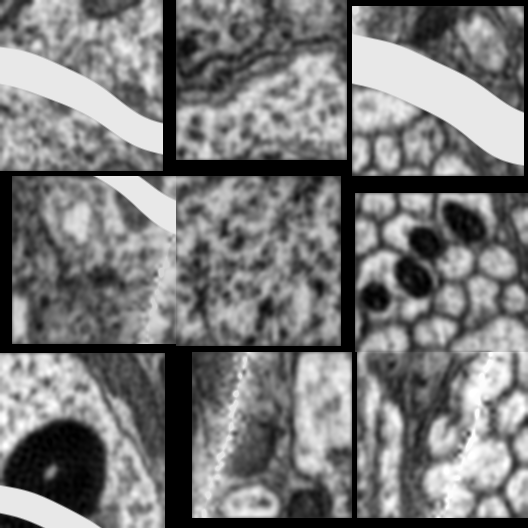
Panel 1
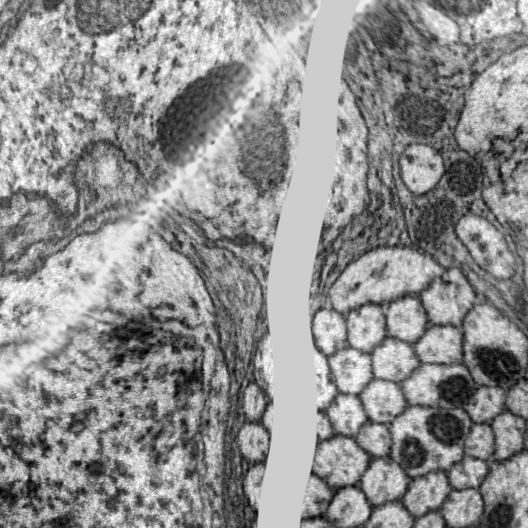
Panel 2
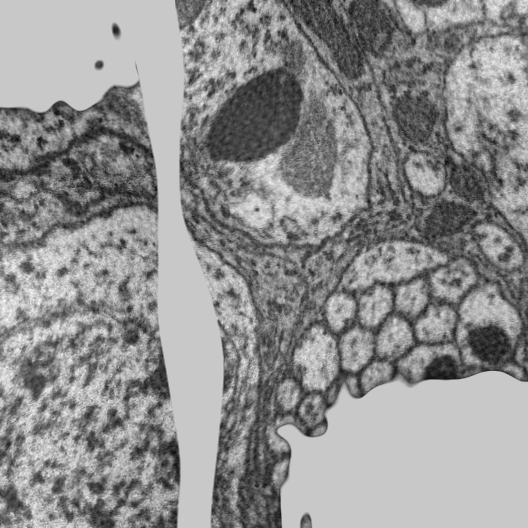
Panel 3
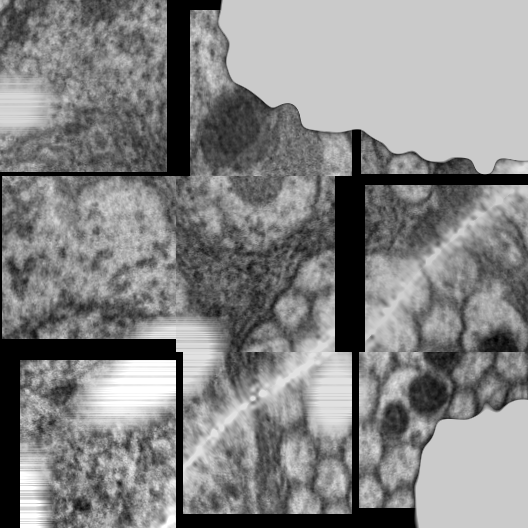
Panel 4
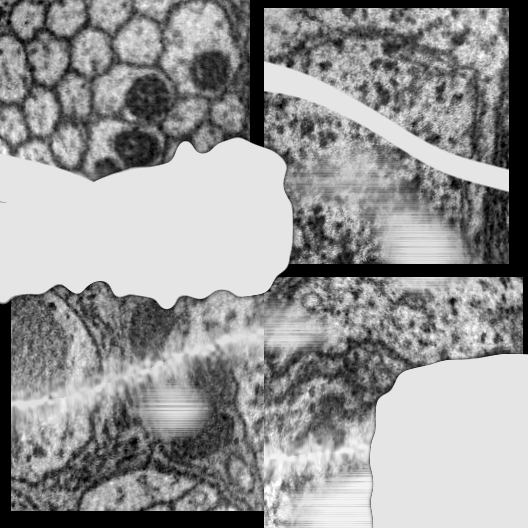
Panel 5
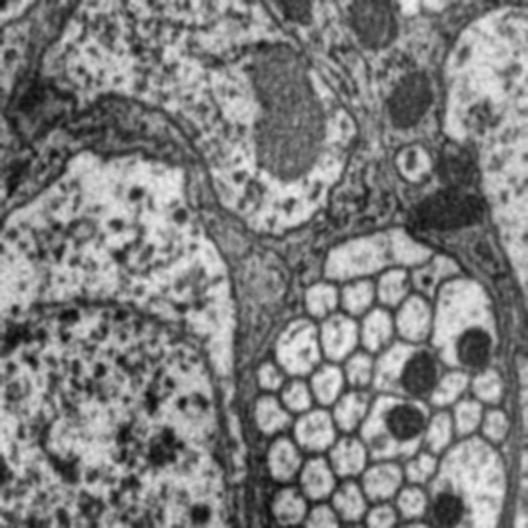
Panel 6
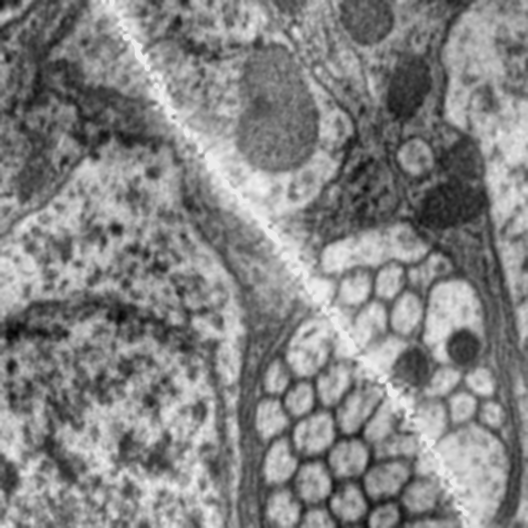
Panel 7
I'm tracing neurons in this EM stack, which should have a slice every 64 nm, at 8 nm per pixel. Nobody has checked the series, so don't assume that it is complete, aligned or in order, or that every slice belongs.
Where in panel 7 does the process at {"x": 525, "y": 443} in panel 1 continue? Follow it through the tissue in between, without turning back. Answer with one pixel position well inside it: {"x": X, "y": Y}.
{"x": 359, "y": 403}

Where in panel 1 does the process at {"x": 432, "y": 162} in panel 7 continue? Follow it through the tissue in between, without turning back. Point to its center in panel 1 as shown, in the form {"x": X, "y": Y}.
{"x": 251, "y": 509}

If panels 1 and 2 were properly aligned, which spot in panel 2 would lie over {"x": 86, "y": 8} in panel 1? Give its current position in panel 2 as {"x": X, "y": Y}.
{"x": 78, "y": 27}

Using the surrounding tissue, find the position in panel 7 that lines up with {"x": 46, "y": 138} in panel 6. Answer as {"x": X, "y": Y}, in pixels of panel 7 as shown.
{"x": 55, "y": 145}

